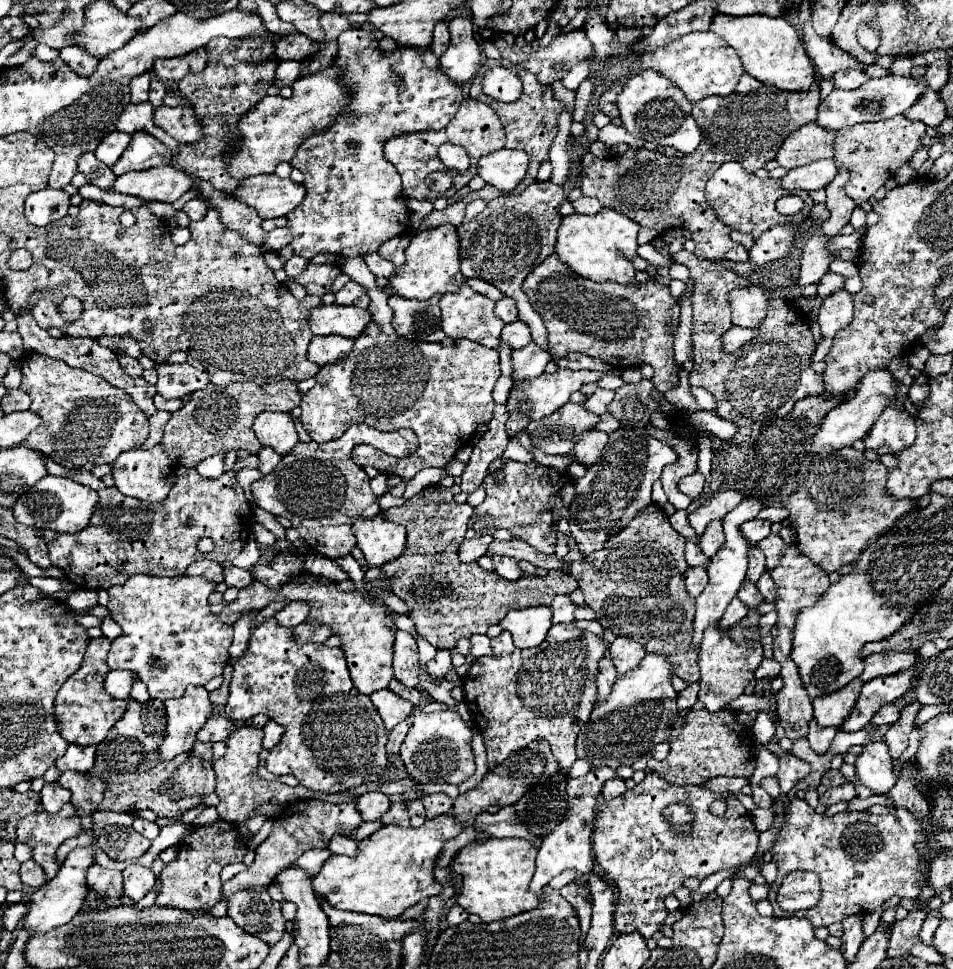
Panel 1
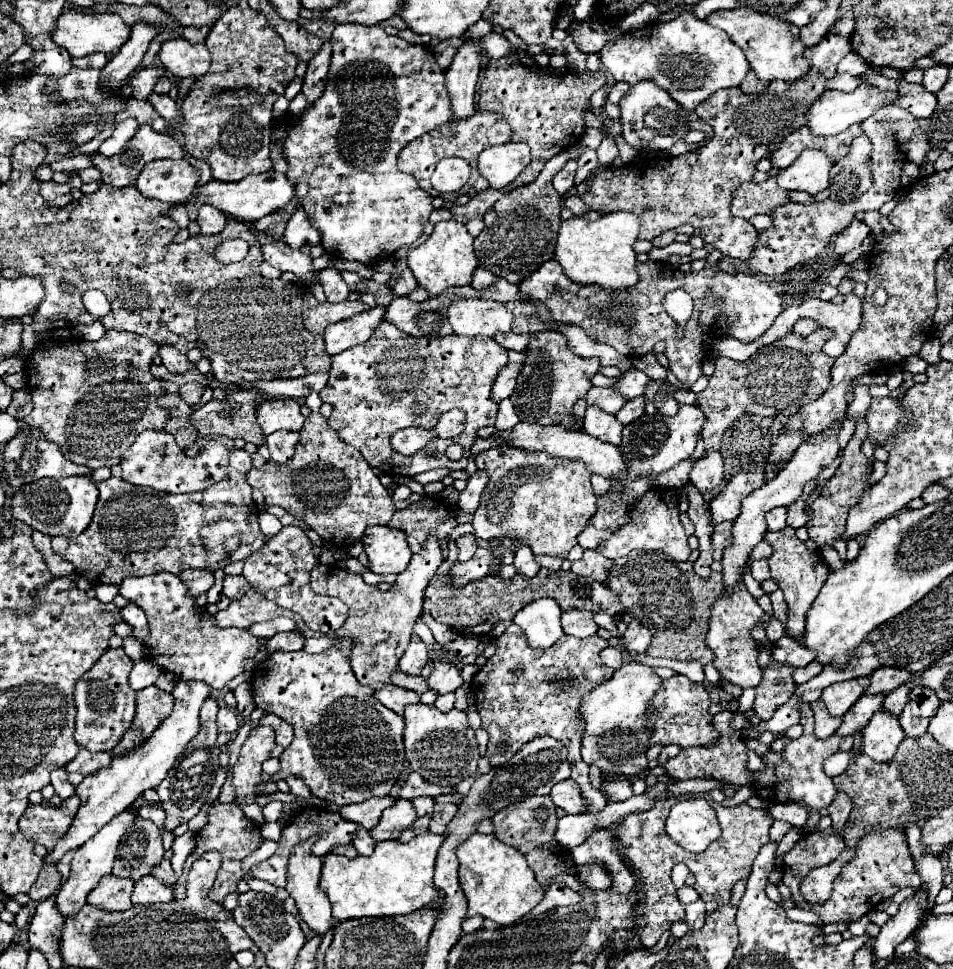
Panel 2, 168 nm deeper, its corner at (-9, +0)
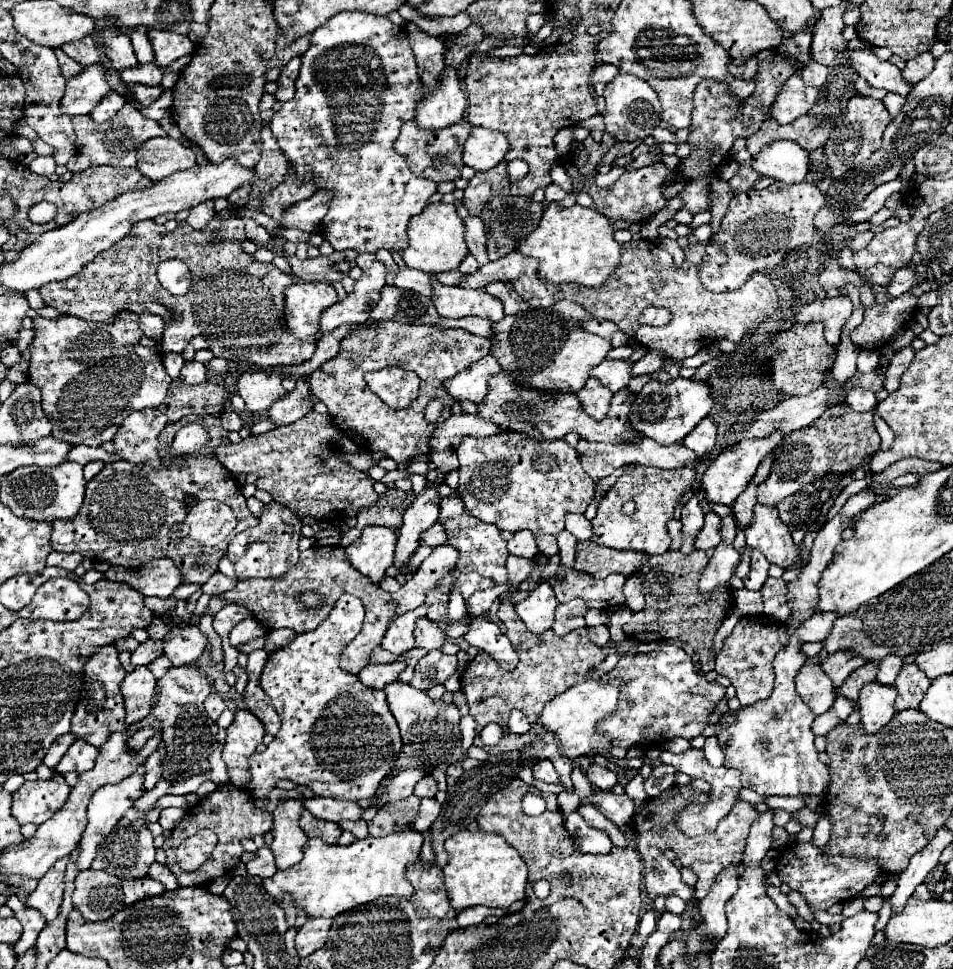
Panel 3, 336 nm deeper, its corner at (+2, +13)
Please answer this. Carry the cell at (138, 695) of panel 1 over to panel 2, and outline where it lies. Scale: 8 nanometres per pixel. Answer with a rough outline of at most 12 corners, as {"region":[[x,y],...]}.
{"region":[[162,672],[156,680],[156,688],[162,692],[172,692],[176,678]]}

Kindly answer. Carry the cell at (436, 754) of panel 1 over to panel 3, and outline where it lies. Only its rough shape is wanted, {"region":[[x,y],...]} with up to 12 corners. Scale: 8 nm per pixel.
{"region":[[409,683],[383,687],[403,753],[459,761],[459,711]]}

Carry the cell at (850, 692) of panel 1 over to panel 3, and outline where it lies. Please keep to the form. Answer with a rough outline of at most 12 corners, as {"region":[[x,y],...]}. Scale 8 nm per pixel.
{"region":[[847,651],[827,655],[821,667],[839,687],[863,663]]}

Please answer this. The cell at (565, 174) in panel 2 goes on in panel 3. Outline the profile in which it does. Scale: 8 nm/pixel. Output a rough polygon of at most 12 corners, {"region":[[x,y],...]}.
{"region":[[563,165],[551,169],[551,179],[565,191],[575,191]]}

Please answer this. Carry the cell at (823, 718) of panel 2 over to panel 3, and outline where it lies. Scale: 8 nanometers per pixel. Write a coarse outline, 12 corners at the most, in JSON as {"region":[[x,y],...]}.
{"region":[[809,657],[795,677],[797,693],[815,715],[835,701],[833,683]]}

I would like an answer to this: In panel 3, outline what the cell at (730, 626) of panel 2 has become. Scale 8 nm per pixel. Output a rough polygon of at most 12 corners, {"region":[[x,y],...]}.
{"region":[[733,515],[721,519],[721,543],[703,571],[699,589],[705,597],[729,583],[739,561],[733,549]]}

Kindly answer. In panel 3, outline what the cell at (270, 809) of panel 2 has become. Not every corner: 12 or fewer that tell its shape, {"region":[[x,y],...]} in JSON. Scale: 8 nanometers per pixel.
{"region":[[341,595],[271,655],[281,731],[249,757],[279,779],[375,797],[403,743],[381,689],[339,667],[363,605]]}

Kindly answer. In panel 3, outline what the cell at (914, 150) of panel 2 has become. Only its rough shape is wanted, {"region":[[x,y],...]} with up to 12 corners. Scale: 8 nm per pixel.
{"region":[[887,93],[883,103],[891,117],[901,111],[905,97]]}

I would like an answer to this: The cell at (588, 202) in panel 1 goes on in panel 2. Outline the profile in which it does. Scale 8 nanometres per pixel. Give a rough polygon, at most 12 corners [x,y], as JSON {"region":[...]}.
{"region":[[568,196],[564,206],[576,216],[592,210],[580,196]]}

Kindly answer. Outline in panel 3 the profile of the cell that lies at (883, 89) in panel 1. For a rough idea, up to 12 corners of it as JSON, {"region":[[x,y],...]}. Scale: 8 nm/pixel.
{"region":[[791,75],[775,97],[771,117],[793,123],[817,103],[819,89]]}

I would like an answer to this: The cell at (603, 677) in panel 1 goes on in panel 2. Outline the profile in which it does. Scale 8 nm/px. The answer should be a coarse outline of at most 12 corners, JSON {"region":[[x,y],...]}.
{"region":[[618,648],[600,652],[602,662],[618,670],[622,666],[622,652]]}

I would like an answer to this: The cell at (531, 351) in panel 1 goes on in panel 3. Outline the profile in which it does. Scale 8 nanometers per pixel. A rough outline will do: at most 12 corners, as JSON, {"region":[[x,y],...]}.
{"region":[[489,353],[445,383],[457,401],[479,403],[501,365]]}

